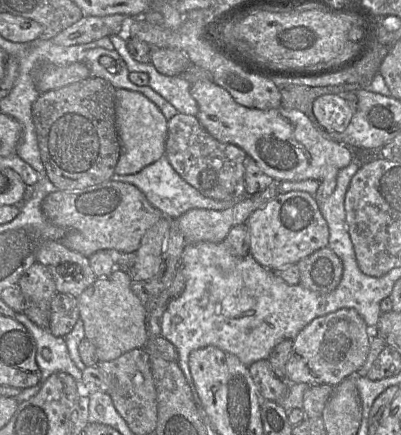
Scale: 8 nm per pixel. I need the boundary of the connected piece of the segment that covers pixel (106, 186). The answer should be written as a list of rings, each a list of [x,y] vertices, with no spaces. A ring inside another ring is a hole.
[[[112,179],[81,190],[53,189],[43,200],[42,211],[50,222],[64,230],[65,235],[60,242],[86,257],[90,257],[100,250],[136,252],[145,233],[162,217],[165,217],[136,186]]]

